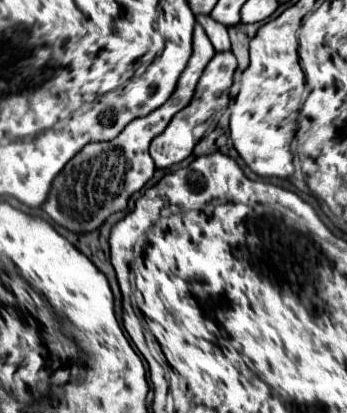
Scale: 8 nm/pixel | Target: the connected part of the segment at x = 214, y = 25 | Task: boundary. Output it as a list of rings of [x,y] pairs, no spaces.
[[[197,16],[197,22],[203,26],[205,34],[209,36],[215,52],[225,52],[225,50],[231,48],[229,34],[227,34],[227,28],[223,24],[219,24],[217,20],[213,20],[211,16]]]

